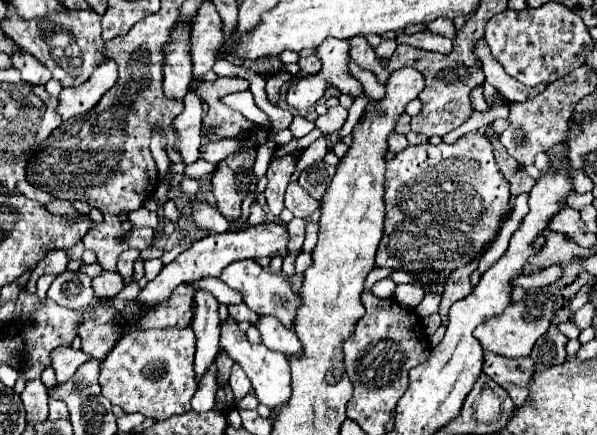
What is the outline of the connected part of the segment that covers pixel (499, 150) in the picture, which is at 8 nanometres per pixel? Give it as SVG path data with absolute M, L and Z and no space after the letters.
M487 129L485 135L487 135L487 139L493 143L493 155L495 155L497 169L499 169L499 173L507 179L509 191L511 191L511 207L509 207L509 211L503 215L503 221L505 221L505 219L509 219L511 213L513 213L513 201L515 201L515 197L521 195L521 193L531 193L531 189L533 189L533 185L535 185L535 179L531 179L531 177L527 175L527 171L507 153L507 149L501 145L501 141L499 141L499 137L493 133L493 129Z

